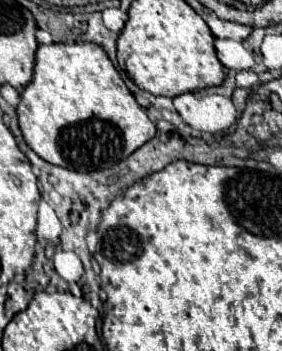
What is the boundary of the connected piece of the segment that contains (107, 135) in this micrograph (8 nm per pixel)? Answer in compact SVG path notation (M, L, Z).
M52 43L52 45L40 45L38 51L36 51L36 63L34 63L34 75L30 79L30 83L24 87L22 95L20 95L20 103L16 105L16 113L18 113L18 125L20 125L20 131L24 135L24 141L28 143L28 147L38 155L42 157L44 161L48 163L54 163L58 167L64 167L64 169L74 169L74 171L96 171L96 169L108 169L116 163L120 163L122 159L126 159L128 155L132 155L138 147L142 147L146 141L150 141L154 135L156 135L156 125L148 119L146 111L136 103L136 99L132 97L132 93L128 91L128 87L124 85L120 73L114 69L114 65L110 63L106 51L96 45L96 43Z

